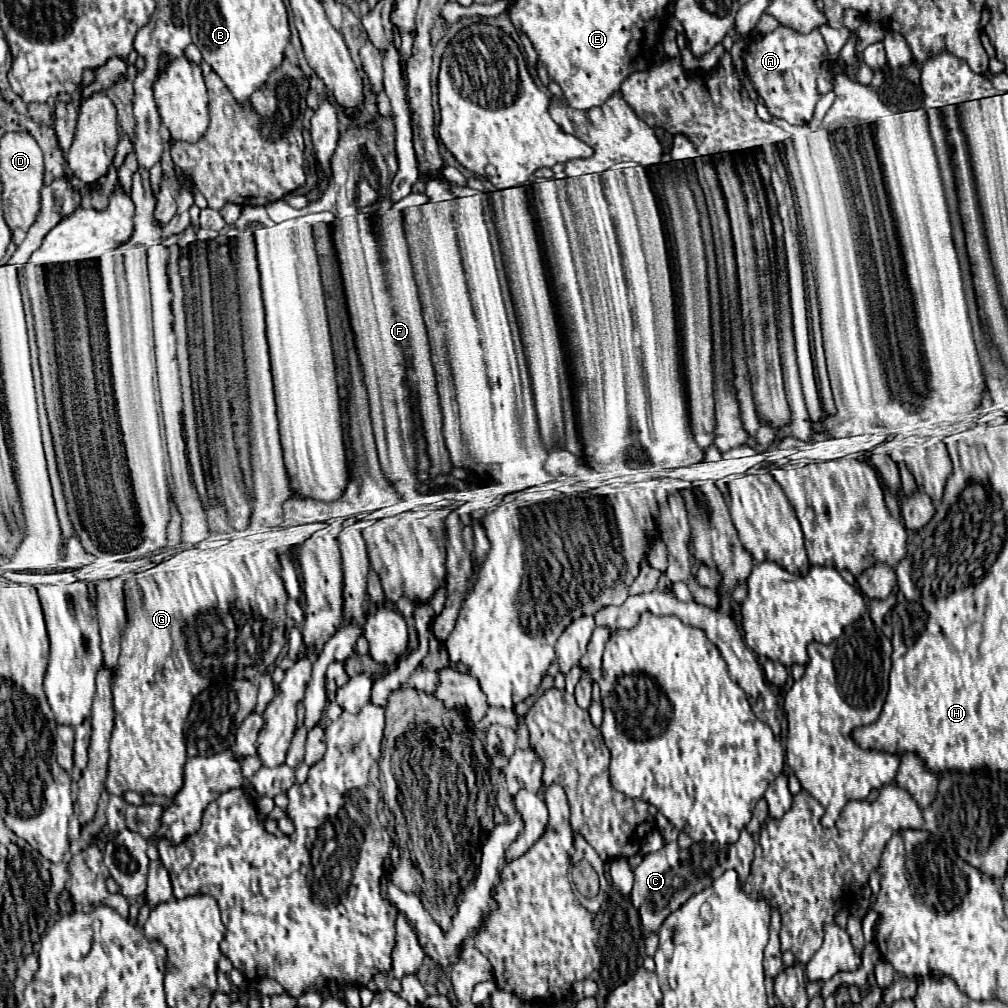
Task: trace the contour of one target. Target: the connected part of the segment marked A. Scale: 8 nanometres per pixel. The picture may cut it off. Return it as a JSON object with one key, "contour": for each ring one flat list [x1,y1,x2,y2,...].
{"contour":[[778,26,774,32,754,40,748,46,744,64,746,64,746,74,748,74,750,82,754,84,756,92,766,100,770,114,784,118,788,124,806,124,806,122,810,122,810,118,814,114,816,102,820,100,818,90,816,90,816,76,820,72,824,56,826,56,826,44,824,44,824,38,818,30,814,30,810,34,800,34,800,32,794,32,792,28]]}

